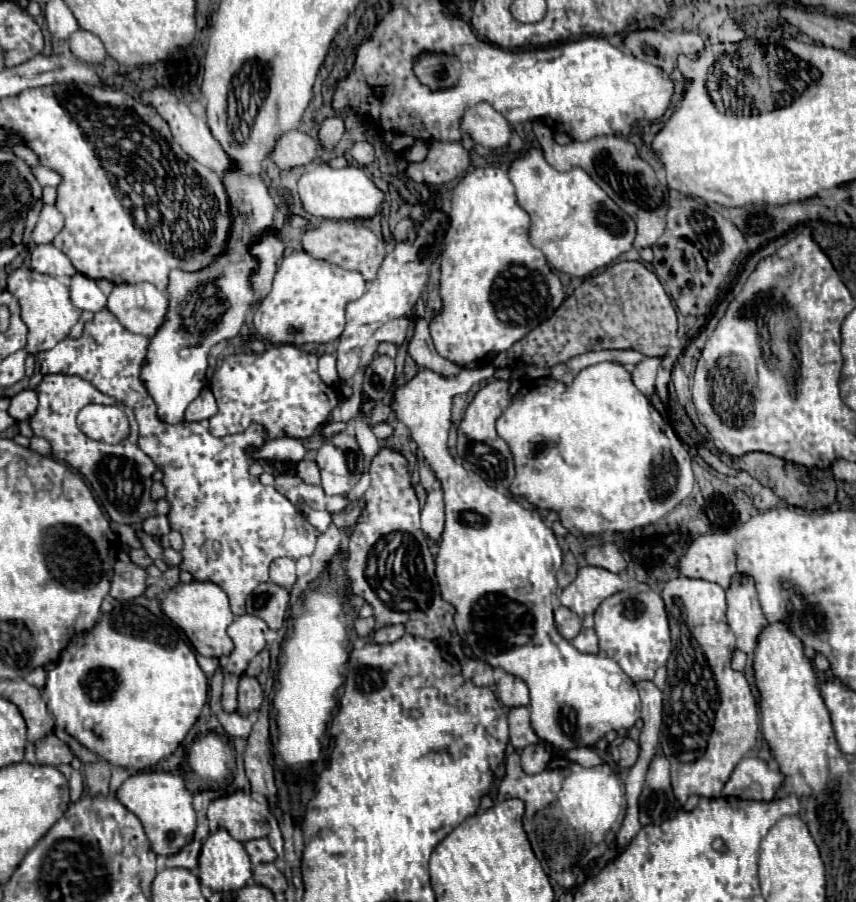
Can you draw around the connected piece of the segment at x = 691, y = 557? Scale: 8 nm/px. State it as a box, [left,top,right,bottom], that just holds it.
[677,534,735,588]

